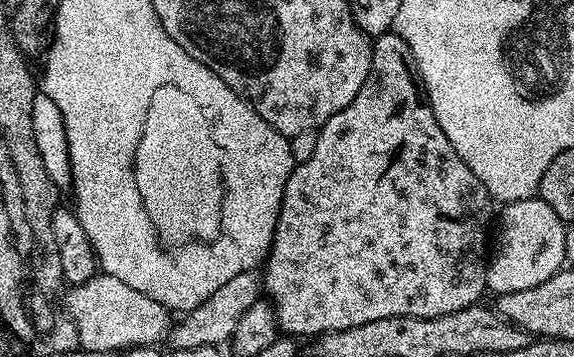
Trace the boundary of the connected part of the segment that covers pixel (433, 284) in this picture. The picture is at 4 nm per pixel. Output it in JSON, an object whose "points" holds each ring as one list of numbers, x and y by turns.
{"points":[[385,33,377,35,372,39,372,60,370,61,370,73,366,77,366,81,362,85,362,89,358,89,358,97,354,97,354,101,350,101,350,105,346,105,346,109,342,109,338,113,334,113,334,117,330,117,330,121,326,121,323,127,317,130,317,144,314,153,311,154,308,161,297,163,293,167,290,177,286,181,286,189,282,193,282,205,278,213,278,221,274,229,274,237,272,238,272,250,266,255,266,262,262,267,262,287,266,292,267,298,270,300,273,310,276,312,276,325,281,332,287,333,292,337,301,337,300,335,312,335,311,337,319,337,330,331,341,331,342,329,350,329,354,325,366,325,366,321,378,321,382,317,398,317,399,315,409,315,410,317,422,317,429,319,430,317,438,317,446,313,454,313,458,309,466,309,473,305,479,304,483,295,486,295,488,286,488,264,489,260,484,259,484,250,488,247,488,226,493,226,494,211,492,215,492,207,494,208,494,200,488,194,486,185,482,185,482,181,478,181,478,177,474,177,474,173,470,169,470,165,466,165,466,161,462,161,462,157,458,157,458,153,454,153,454,145,450,145,450,141,446,137,446,133,442,133,442,125,438,125,438,121,434,117,432,108,428,106,428,100,422,90,421,84,418,82,418,72,412,61,412,50,410,45,406,45,406,41,402,41,402,37,398,37,395,33]]}

